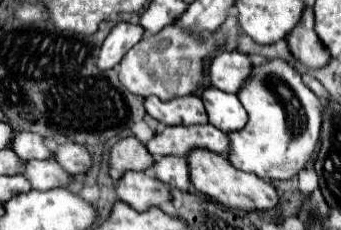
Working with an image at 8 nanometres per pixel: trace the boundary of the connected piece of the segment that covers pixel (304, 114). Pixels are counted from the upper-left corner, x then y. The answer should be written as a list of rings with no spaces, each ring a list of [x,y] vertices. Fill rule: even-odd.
[[[269,59],[265,65],[253,65],[251,75],[237,91],[249,121],[241,131],[229,135],[227,159],[241,171],[251,171],[263,179],[291,179],[307,169],[319,141],[321,101],[303,85],[301,75],[283,59]]]

